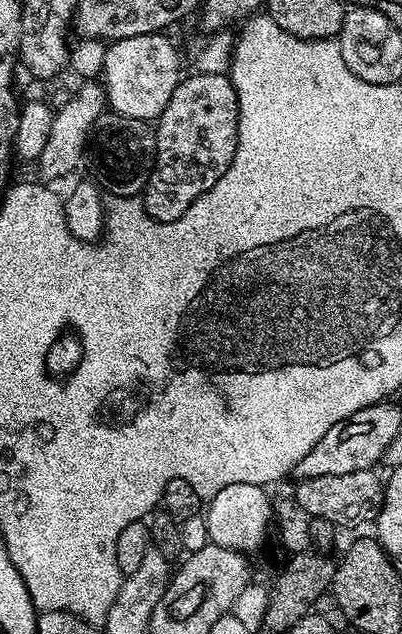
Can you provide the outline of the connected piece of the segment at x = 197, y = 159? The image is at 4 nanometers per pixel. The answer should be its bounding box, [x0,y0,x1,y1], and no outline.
[142,73,240,223]

